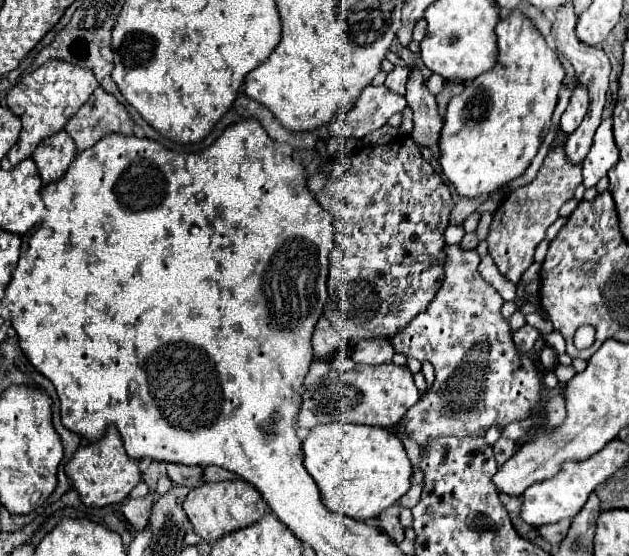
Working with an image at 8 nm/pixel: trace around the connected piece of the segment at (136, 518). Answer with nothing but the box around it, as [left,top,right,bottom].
[121,496,153,530]

